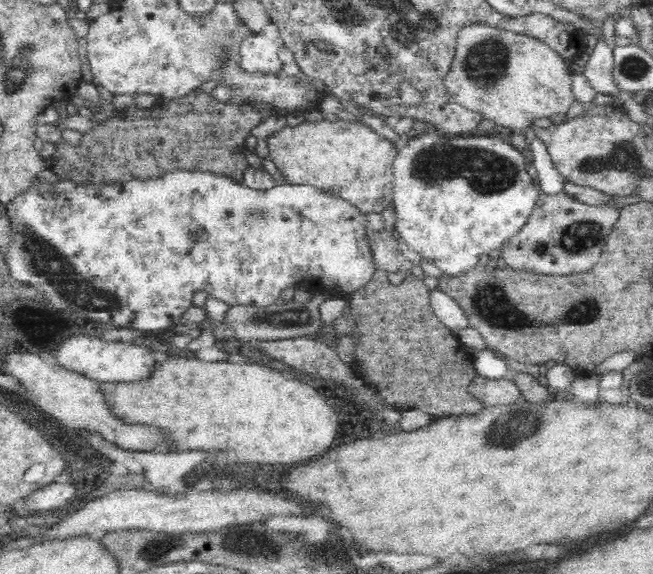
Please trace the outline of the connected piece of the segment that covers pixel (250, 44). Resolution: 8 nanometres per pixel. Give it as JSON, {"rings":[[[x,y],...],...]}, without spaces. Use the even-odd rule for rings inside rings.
{"rings":[[[251,32],[239,44],[240,63],[249,72],[281,72],[278,44],[262,33]]]}

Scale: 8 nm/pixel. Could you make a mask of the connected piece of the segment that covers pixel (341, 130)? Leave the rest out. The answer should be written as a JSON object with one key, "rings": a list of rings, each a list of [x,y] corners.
{"rings":[[[324,119],[323,121],[314,123],[304,121],[296,126],[286,124],[280,130],[275,130],[267,136],[267,146],[269,149],[269,157],[275,162],[276,168],[282,173],[285,182],[288,184],[306,183],[310,186],[318,187],[319,189],[325,190],[329,195],[343,198],[350,204],[353,204],[362,211],[362,214],[382,213],[382,210],[388,208],[388,206],[393,206],[393,165],[398,155],[398,150],[396,146],[388,142],[384,137],[378,135],[371,127],[368,127],[368,125],[364,123],[346,122],[342,119],[336,120],[336,122],[330,122],[328,119]]]}

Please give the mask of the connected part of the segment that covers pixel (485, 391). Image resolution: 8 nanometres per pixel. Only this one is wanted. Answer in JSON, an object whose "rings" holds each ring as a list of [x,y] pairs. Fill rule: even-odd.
{"rings":[[[476,375],[467,389],[478,402],[482,403],[483,408],[510,406],[521,397],[514,381],[510,381],[506,377],[488,380],[483,376]]]}

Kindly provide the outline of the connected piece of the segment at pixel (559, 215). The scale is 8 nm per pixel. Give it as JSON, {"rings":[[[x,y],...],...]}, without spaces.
{"rings":[[[566,192],[554,196],[539,194],[526,226],[512,236],[498,254],[507,267],[520,272],[548,276],[568,276],[588,272],[600,262],[606,237],[619,219],[620,210],[615,206],[590,206],[578,202]]]}

